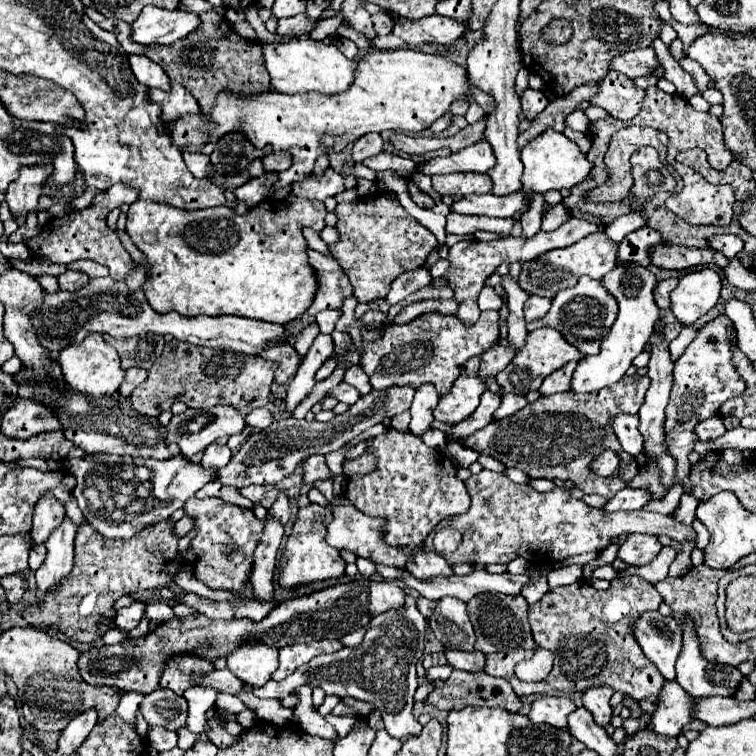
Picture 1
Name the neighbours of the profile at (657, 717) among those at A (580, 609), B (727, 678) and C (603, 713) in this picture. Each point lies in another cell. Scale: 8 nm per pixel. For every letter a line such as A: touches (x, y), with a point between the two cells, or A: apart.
A: touches (660, 688)
B: touches (684, 689)
C: apart

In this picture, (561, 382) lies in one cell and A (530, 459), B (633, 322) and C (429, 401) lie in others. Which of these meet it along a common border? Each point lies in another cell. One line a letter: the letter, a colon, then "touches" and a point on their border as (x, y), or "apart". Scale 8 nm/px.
A: touches (555, 393)
B: touches (571, 376)
C: apart

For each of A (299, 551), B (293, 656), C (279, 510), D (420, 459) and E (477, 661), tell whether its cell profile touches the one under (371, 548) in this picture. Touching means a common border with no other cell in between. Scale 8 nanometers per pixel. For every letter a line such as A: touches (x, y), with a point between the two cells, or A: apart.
A: touches (326, 532)
B: apart
C: apart
D: touches (383, 528)
E: apart

